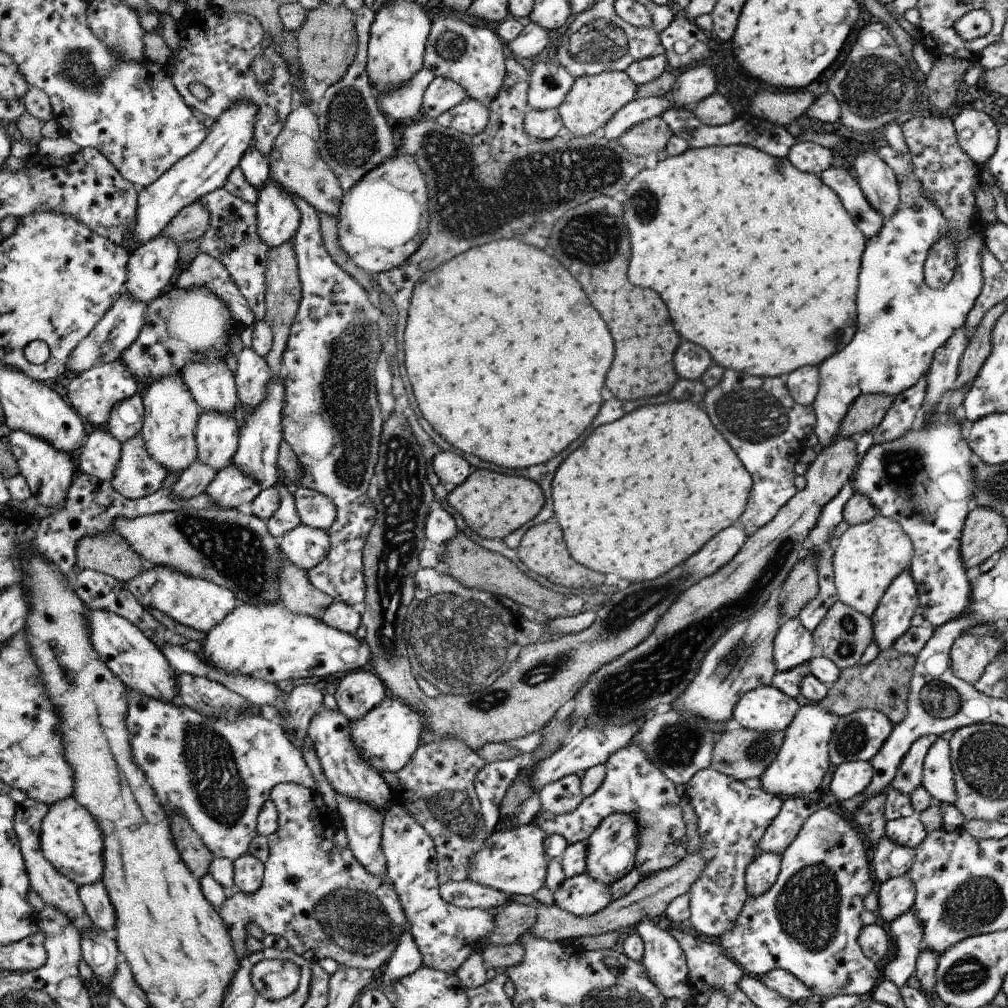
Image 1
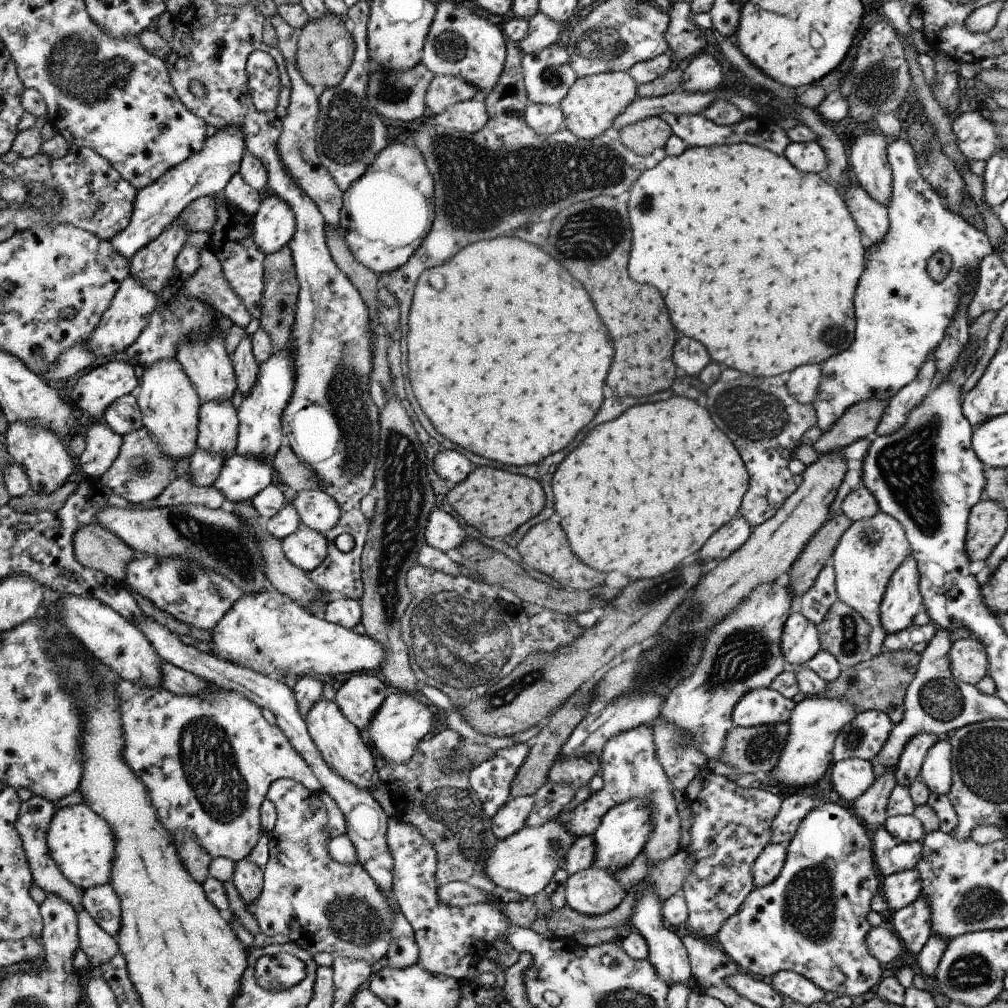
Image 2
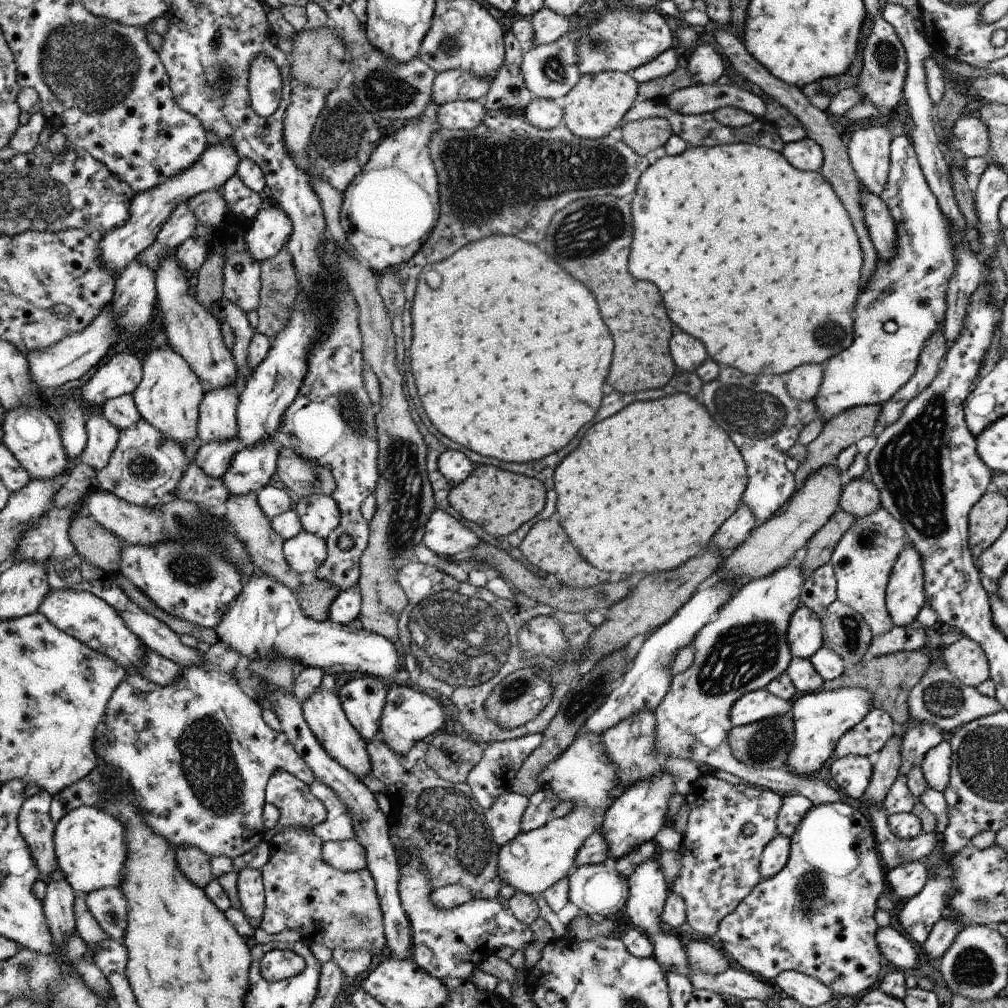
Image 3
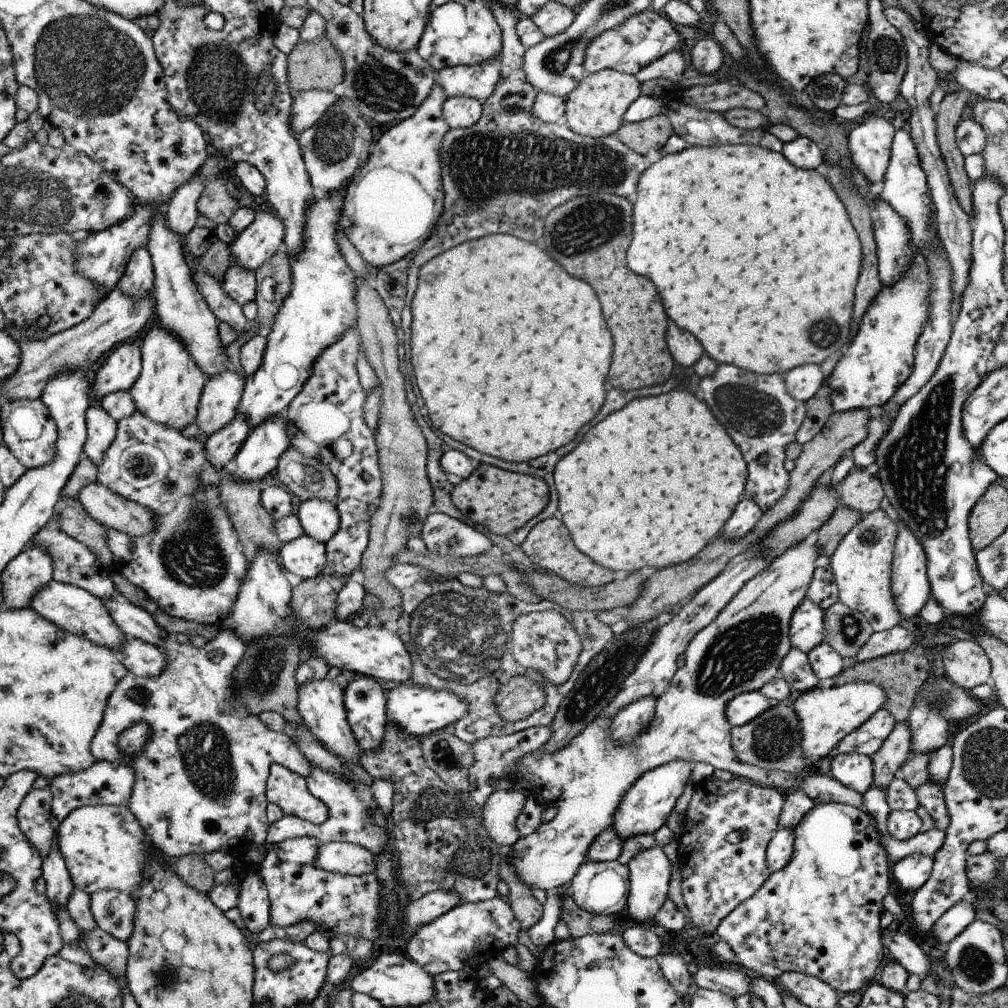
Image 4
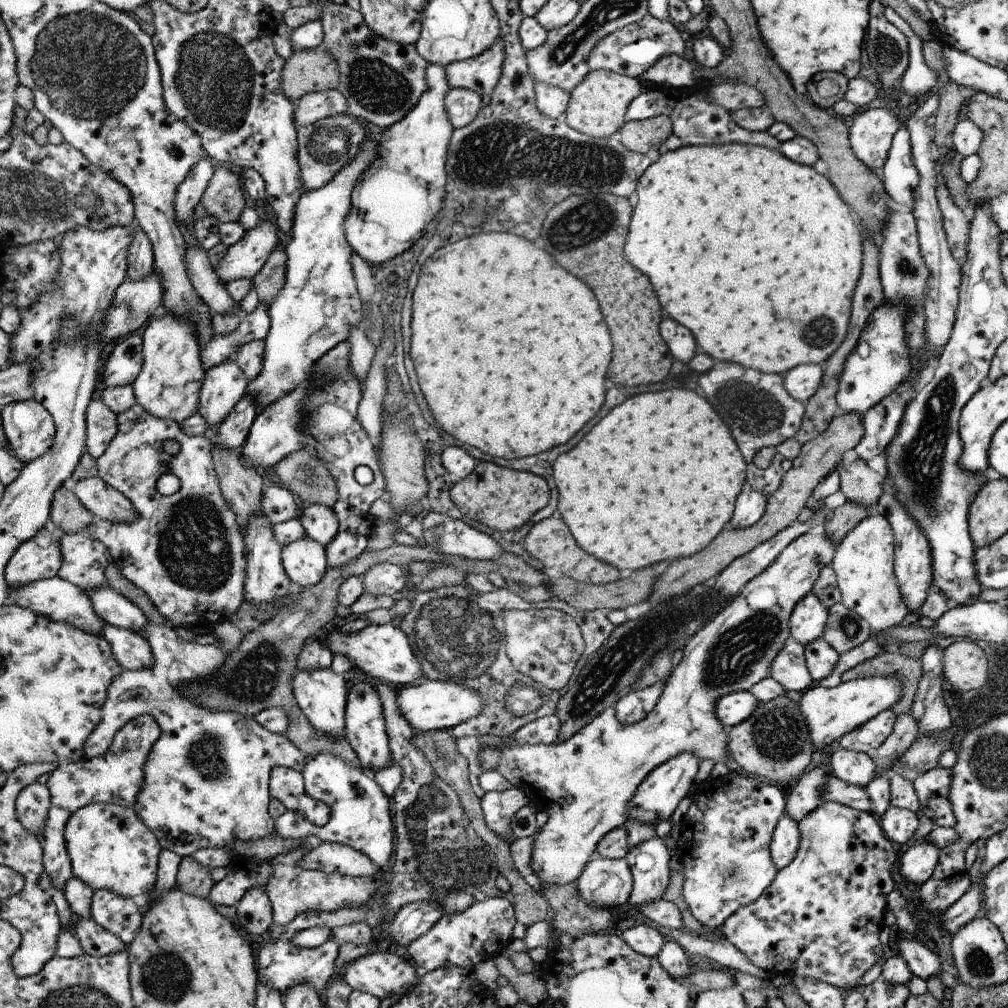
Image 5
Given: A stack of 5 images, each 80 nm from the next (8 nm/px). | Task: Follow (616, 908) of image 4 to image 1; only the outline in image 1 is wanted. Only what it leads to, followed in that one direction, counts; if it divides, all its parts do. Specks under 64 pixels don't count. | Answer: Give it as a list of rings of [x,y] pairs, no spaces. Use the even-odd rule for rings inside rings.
[[[586,873],[565,878],[553,894],[553,900],[558,908],[577,917],[596,914],[612,902],[609,886]]]

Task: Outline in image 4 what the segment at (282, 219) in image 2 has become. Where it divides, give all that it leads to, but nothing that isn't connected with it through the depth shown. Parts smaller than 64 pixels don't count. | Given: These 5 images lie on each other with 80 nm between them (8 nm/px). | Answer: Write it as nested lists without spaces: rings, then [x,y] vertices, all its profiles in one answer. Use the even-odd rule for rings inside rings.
[[[256,212],[254,221],[238,234],[230,246],[232,261],[256,270],[278,252],[285,236],[285,224],[278,215]]]

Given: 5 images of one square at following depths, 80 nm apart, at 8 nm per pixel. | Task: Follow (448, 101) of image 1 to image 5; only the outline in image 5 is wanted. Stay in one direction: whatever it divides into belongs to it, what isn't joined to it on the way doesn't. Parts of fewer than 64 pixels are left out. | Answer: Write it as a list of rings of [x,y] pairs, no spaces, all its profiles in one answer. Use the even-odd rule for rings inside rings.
[[[500,38],[480,56],[444,66],[449,88],[470,89],[482,97],[491,95],[498,84],[504,57],[504,41]]]

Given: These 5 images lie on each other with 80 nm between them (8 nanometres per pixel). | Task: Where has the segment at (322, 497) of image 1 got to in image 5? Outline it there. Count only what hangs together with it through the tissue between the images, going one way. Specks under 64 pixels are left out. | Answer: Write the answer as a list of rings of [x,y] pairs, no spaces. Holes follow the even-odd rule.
[[[312,503],[306,505],[302,509],[299,519],[306,531],[306,537],[325,545],[326,549],[339,531],[337,513],[334,512],[333,507],[325,504]]]

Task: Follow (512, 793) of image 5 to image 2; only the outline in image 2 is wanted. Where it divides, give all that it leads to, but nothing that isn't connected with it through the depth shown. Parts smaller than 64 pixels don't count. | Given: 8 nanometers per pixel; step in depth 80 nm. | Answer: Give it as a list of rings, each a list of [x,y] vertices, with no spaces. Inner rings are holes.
[[[533,796],[510,798],[492,819],[494,836],[503,839],[520,831],[522,827],[526,826],[534,808]]]

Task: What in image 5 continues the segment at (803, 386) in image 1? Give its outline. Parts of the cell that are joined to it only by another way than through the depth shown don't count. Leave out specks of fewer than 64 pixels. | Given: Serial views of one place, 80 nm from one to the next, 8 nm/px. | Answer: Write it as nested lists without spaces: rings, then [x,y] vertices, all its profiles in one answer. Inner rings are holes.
[[[819,364],[798,365],[786,374],[785,385],[790,394],[804,403],[820,388],[823,371]]]

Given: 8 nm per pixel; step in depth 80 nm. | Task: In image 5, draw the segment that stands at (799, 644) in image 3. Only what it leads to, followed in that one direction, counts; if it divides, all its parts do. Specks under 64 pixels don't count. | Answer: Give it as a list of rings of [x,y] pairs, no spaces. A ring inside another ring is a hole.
[[[810,592],[797,604],[789,620],[791,637],[806,646],[825,634],[829,609],[814,592]]]

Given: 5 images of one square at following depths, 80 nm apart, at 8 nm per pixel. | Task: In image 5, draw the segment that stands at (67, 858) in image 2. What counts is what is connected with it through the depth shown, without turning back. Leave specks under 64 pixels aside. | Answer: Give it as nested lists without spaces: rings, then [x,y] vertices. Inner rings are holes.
[[[112,802],[79,808],[65,828],[65,844],[73,876],[93,891],[108,889],[121,897],[133,897],[154,889],[162,848],[134,808]]]

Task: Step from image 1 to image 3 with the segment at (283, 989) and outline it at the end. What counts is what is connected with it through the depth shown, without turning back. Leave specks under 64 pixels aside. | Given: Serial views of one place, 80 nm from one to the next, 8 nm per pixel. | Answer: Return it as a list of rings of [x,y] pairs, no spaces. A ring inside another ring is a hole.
[[[274,949],[267,952],[260,961],[257,973],[268,982],[276,983],[298,976],[305,967],[305,960],[292,951]]]

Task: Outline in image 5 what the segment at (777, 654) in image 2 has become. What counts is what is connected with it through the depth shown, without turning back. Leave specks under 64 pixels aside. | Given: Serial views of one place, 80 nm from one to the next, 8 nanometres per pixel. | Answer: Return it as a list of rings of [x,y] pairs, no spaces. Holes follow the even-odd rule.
[[[822,528],[817,530],[810,530],[803,535],[800,535],[797,539],[794,539],[790,544],[784,547],[784,550],[776,557],[776,560],[768,568],[765,568],[758,576],[749,580],[740,590],[740,592],[716,615],[710,619],[703,626],[702,629],[697,630],[685,644],[683,648],[682,661],[676,668],[673,668],[671,675],[665,682],[664,692],[661,695],[660,702],[654,707],[654,710],[646,716],[644,720],[634,723],[633,725],[624,725],[618,716],[616,716],[616,708],[610,707],[601,712],[596,719],[592,719],[590,724],[587,724],[581,731],[578,731],[572,739],[568,739],[563,743],[552,743],[549,745],[515,745],[511,743],[506,745],[503,749],[487,748],[482,749],[479,754],[481,760],[481,767],[484,771],[498,771],[504,778],[507,778],[516,788],[523,789],[529,796],[530,801],[536,804],[536,807],[543,809],[547,812],[549,818],[546,824],[542,826],[540,831],[536,831],[533,834],[534,841],[532,844],[531,862],[532,870],[536,873],[536,876],[540,879],[542,885],[567,885],[568,883],[574,883],[581,874],[584,872],[588,862],[595,856],[598,844],[601,840],[613,831],[615,828],[624,826],[625,822],[629,818],[629,804],[632,802],[633,796],[638,791],[638,788],[642,782],[646,779],[646,776],[652,774],[657,767],[660,767],[662,763],[667,760],[673,759],[680,753],[694,753],[701,761],[712,760],[715,764],[717,762],[723,762],[729,766],[732,766],[731,758],[729,756],[729,735],[728,729],[721,723],[721,720],[717,717],[717,700],[722,696],[726,696],[736,691],[749,691],[756,683],[760,683],[762,679],[769,676],[771,668],[773,666],[774,659],[777,659],[777,654],[784,648],[785,642],[791,636],[789,620],[792,618],[793,611],[796,610],[796,606],[805,598],[810,592],[812,592],[823,568],[830,566],[833,562],[833,556],[836,554],[836,544],[833,540],[830,540],[830,536],[824,532]],[[830,777],[823,788],[824,800],[822,802],[834,801],[852,808],[868,812],[871,810],[871,800],[864,787],[848,784],[836,777]]]

